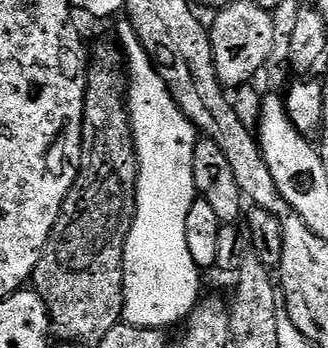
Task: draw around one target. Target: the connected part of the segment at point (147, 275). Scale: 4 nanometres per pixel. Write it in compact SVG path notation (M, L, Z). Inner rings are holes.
M123 22L120 26L119 40L125 57L127 112L131 115L131 133L135 139L135 157L139 163L139 177L135 180L135 217L127 241L123 244L123 320L138 328L167 330L170 324L182 325L188 314L195 309L195 303L201 299L201 270L193 262L189 246L185 246L185 218L189 218L189 206L193 206L197 198L193 182L197 129L188 122L171 97L171 91L159 77L159 71L151 64L149 54L141 46L130 23Z

